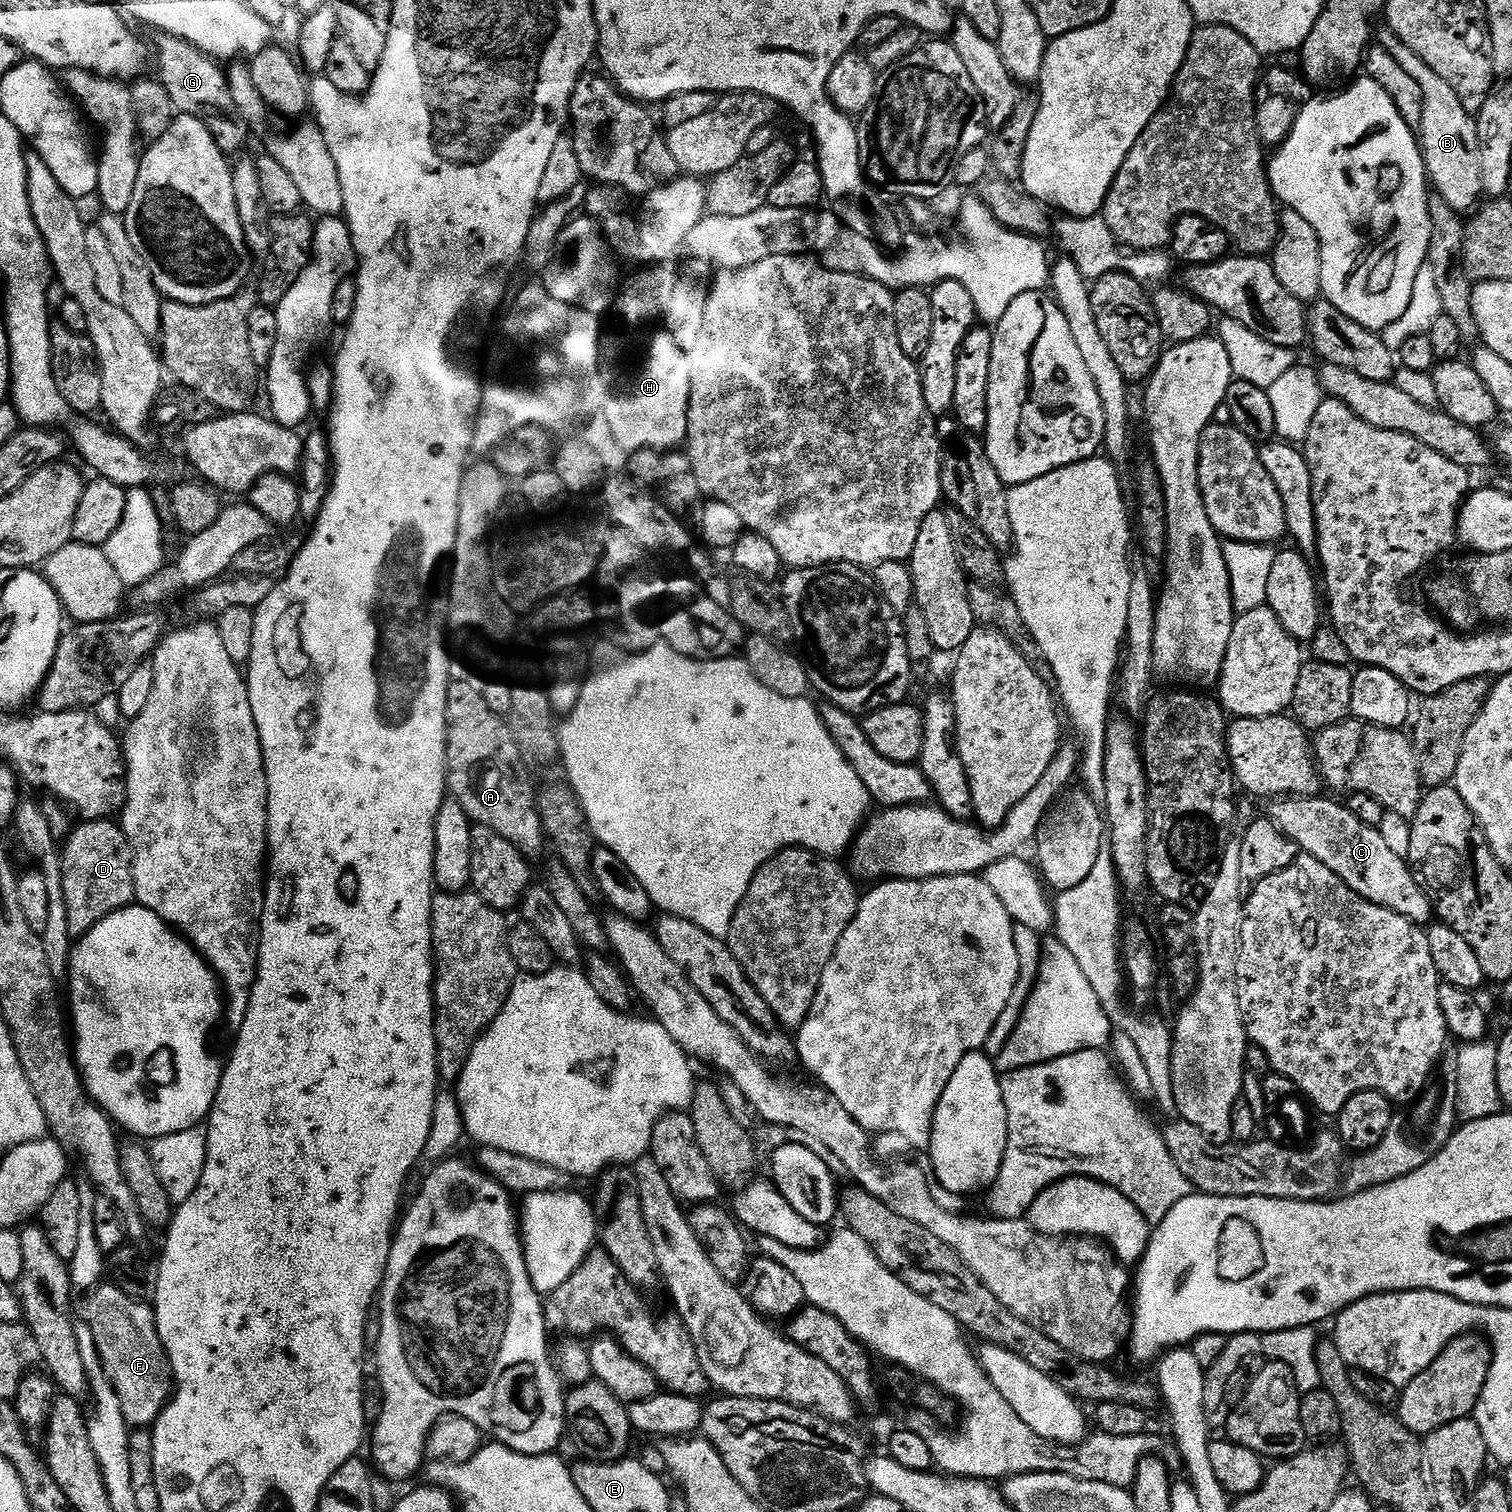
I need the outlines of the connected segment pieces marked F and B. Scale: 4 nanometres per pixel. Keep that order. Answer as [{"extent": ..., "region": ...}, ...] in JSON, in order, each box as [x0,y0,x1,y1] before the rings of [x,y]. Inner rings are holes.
[{"extent":[82,1282,174,1429],"region":[[[111,1282],[101,1283],[85,1296],[82,1320],[94,1334],[100,1361],[118,1394],[122,1414],[133,1429],[148,1428],[155,1424],[174,1391],[172,1367],[156,1333],[153,1305],[130,1298]]]},{"extent":[1376,28,1484,213],"region":[[[1384,28],[1381,33],[1377,33],[1376,40],[1389,52],[1390,57],[1418,82],[1419,89],[1422,90],[1422,124],[1418,129],[1418,143],[1431,191],[1446,198],[1446,206],[1456,212],[1471,213],[1484,196],[1482,146],[1478,142],[1476,116],[1466,106],[1462,106],[1462,101],[1458,94],[1454,94],[1454,89],[1439,74],[1434,74],[1434,70],[1430,70],[1430,66],[1426,66],[1426,62],[1422,62],[1422,58],[1418,58],[1418,54],[1414,54],[1414,50],[1403,44],[1396,34]]]}]

